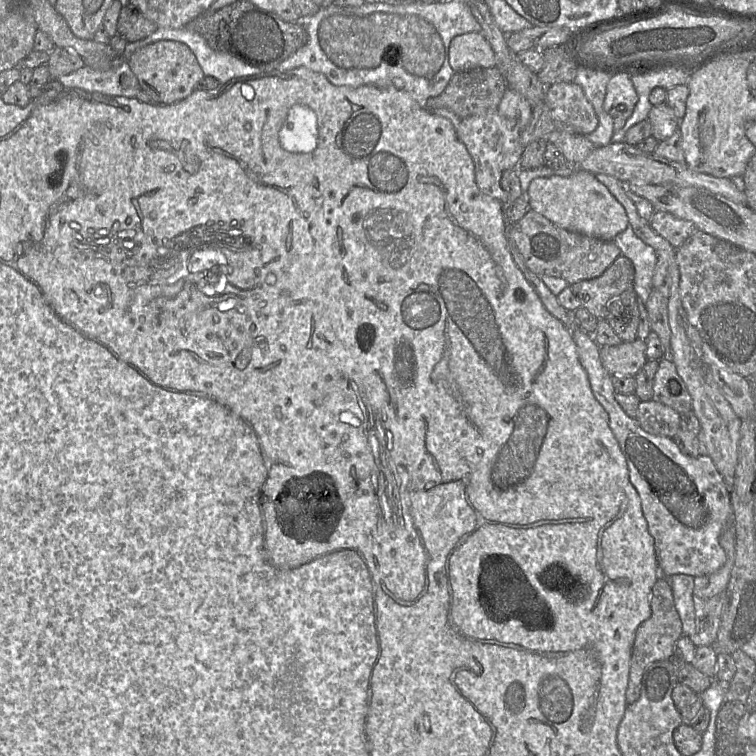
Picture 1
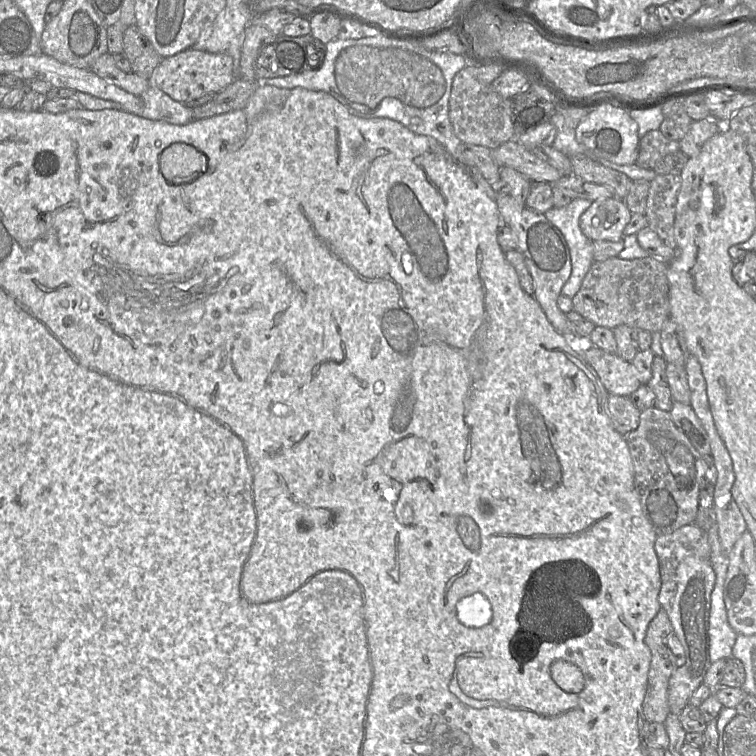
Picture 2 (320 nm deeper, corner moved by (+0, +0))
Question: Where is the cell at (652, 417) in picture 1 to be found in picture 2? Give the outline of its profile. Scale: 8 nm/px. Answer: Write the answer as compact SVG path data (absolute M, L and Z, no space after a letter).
M655 407L642 411L637 429L624 437L634 466L635 488L656 535L667 535L692 524L699 510L699 489L705 478L704 461L674 424L670 412Z

